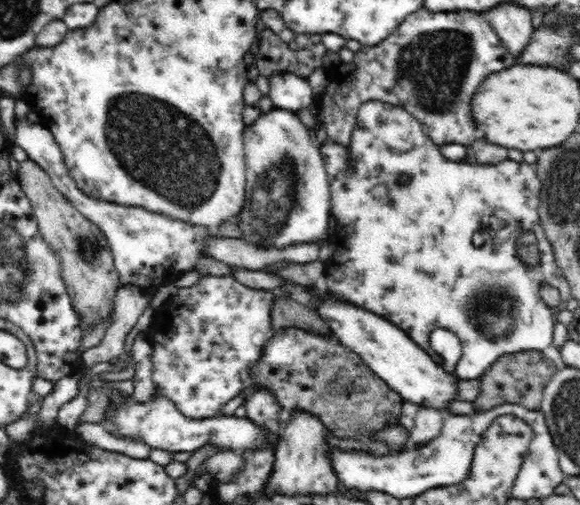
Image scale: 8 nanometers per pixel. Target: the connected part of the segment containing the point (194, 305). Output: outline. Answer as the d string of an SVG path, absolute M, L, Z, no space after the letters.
M211 275L203 276L190 287L179 289L172 299L168 299L160 305L156 317L157 327L152 331L145 332L145 336L153 346L153 353L151 353L151 377L153 378L154 387L161 388L163 394L177 406L177 409L191 419L205 419L216 416L221 413L220 409L225 403L231 401L231 399L239 395L245 388L256 389L250 371L253 369L255 362L261 357L262 347L275 334L275 328L272 327L270 316L275 293L273 290L251 289L231 276L220 277Z

